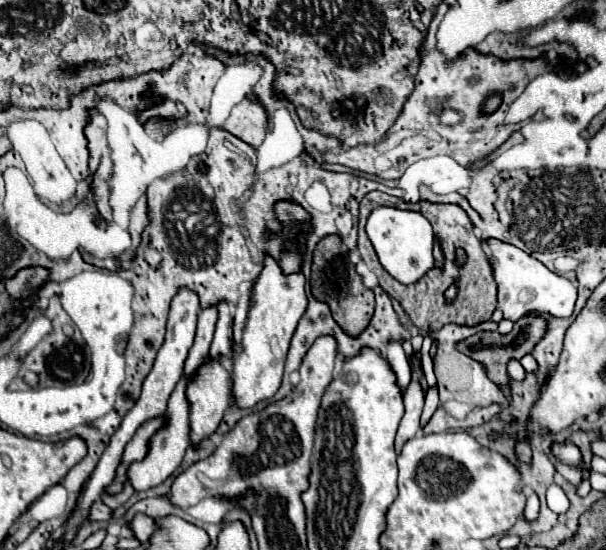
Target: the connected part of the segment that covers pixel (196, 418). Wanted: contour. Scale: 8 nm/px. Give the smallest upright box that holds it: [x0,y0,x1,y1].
[187,360,229,444]

